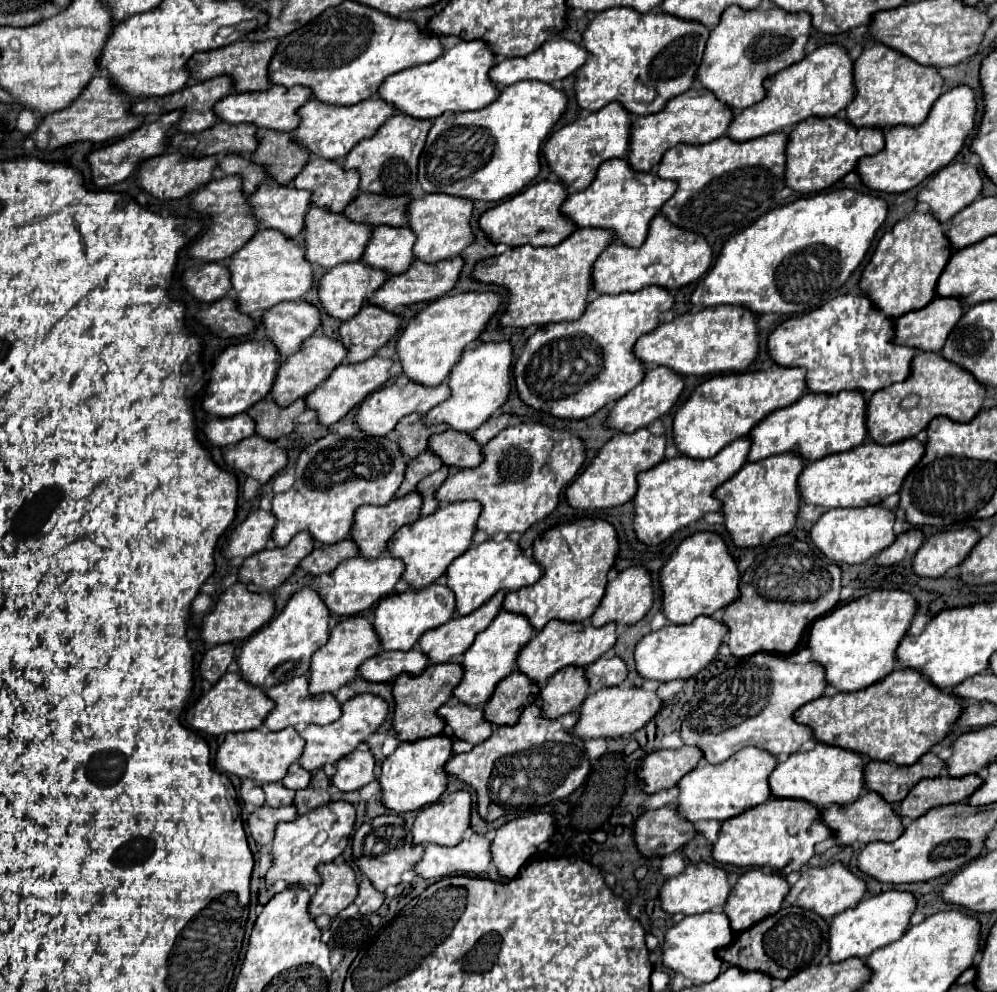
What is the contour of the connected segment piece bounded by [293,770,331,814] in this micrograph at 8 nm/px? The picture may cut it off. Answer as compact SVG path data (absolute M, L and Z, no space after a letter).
M319 770L311 784L303 790L297 790L297 796L295 796L295 806L299 810L299 814L305 814L305 812L311 812L313 808L319 808L319 806L325 806L331 802L331 796L329 796L329 786L331 786L331 778Z

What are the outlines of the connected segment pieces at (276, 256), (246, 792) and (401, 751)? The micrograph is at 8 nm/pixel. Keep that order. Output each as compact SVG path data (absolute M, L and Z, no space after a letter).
M259 230L229 262L233 296L239 302L241 312L253 314L257 310L269 310L279 302L301 300L313 286L313 266L305 260L305 246L293 242L289 236L277 230Z
M243 780L239 798L249 806L263 806L265 804L265 792L259 784L253 784L253 780Z
M431 736L421 738L415 742L401 742L397 750L385 758L381 766L381 790L383 790L383 804L395 812L419 810L427 804L437 802L449 782L449 774L445 772L445 762L453 758L453 736Z

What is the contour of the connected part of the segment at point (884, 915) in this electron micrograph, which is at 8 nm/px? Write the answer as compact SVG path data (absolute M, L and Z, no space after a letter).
M889 890L873 898L861 900L855 908L849 908L841 914L837 914L829 928L829 958L831 962L841 962L853 956L867 958L875 950L897 942L905 930L909 928L911 914L917 908L917 900L911 892L901 890Z

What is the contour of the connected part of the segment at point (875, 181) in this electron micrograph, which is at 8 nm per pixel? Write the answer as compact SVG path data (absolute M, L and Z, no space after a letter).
M955 86L939 96L933 104L929 118L919 126L893 126L885 134L885 148L873 156L859 160L857 172L871 190L881 192L907 192L919 186L925 178L945 168L965 146L967 138L975 132L977 120L977 94L969 86Z

